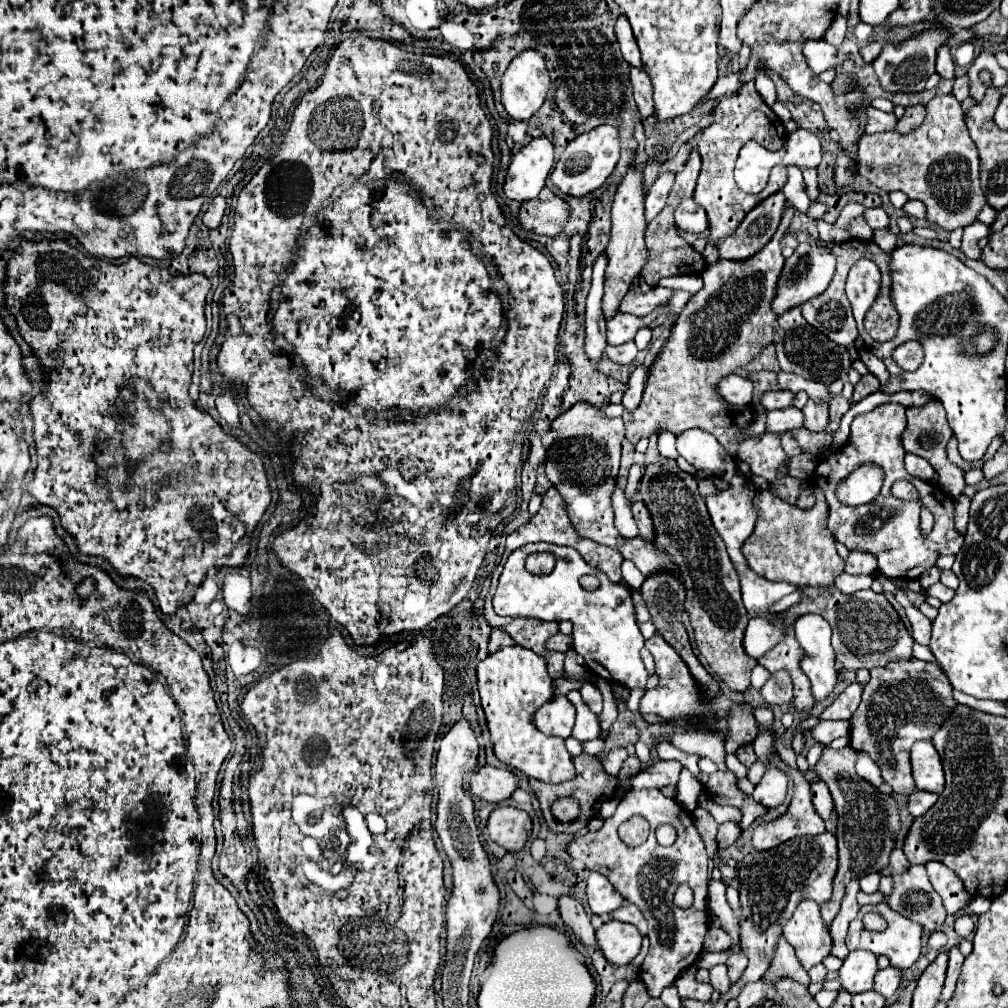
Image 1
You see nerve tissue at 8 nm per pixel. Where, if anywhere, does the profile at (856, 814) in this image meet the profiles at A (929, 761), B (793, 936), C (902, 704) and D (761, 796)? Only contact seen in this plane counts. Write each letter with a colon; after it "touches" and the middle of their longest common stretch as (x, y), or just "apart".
A: apart
B: touches (822, 917)
C: touches (853, 748)
D: apart

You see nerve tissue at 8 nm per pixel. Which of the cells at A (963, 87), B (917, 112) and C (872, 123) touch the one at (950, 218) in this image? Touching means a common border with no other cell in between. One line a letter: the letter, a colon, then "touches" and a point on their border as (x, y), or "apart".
A: touches (956, 97)
B: touches (915, 126)
C: touches (880, 131)

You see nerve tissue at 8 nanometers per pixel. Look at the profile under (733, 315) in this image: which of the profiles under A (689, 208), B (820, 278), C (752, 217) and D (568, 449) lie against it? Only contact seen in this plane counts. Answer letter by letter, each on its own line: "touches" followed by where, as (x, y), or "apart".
A: apart
B: touches (775, 290)
C: touches (763, 246)
D: touches (624, 427)

